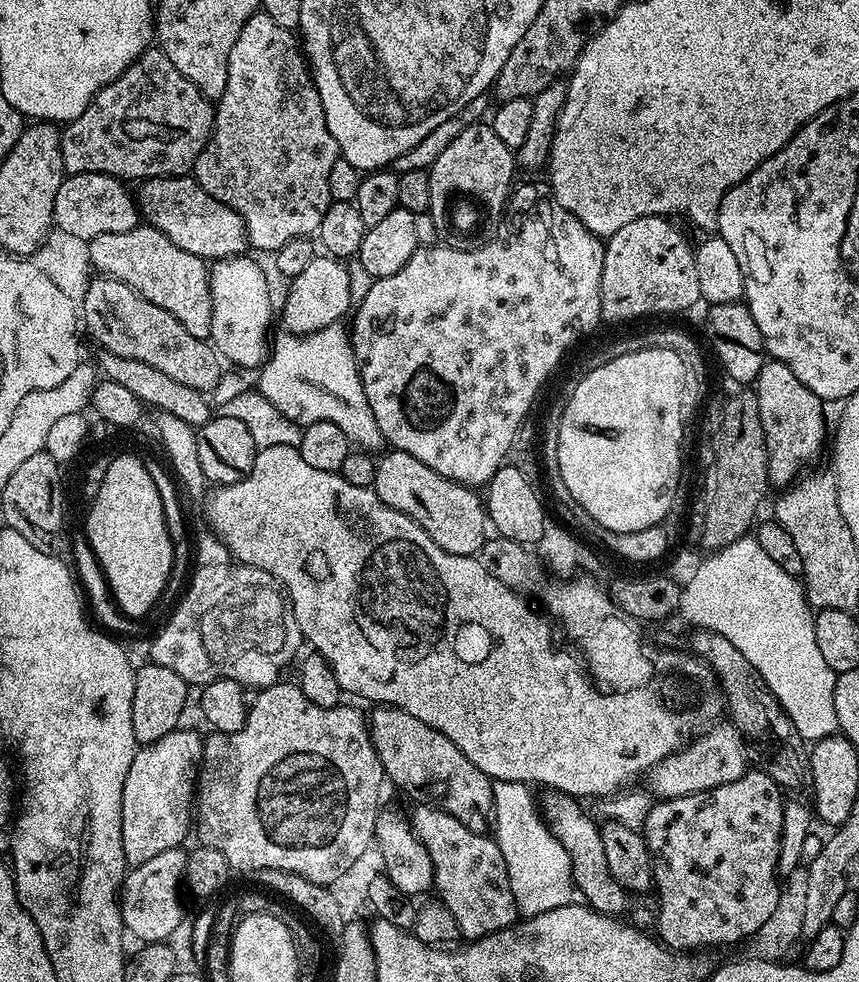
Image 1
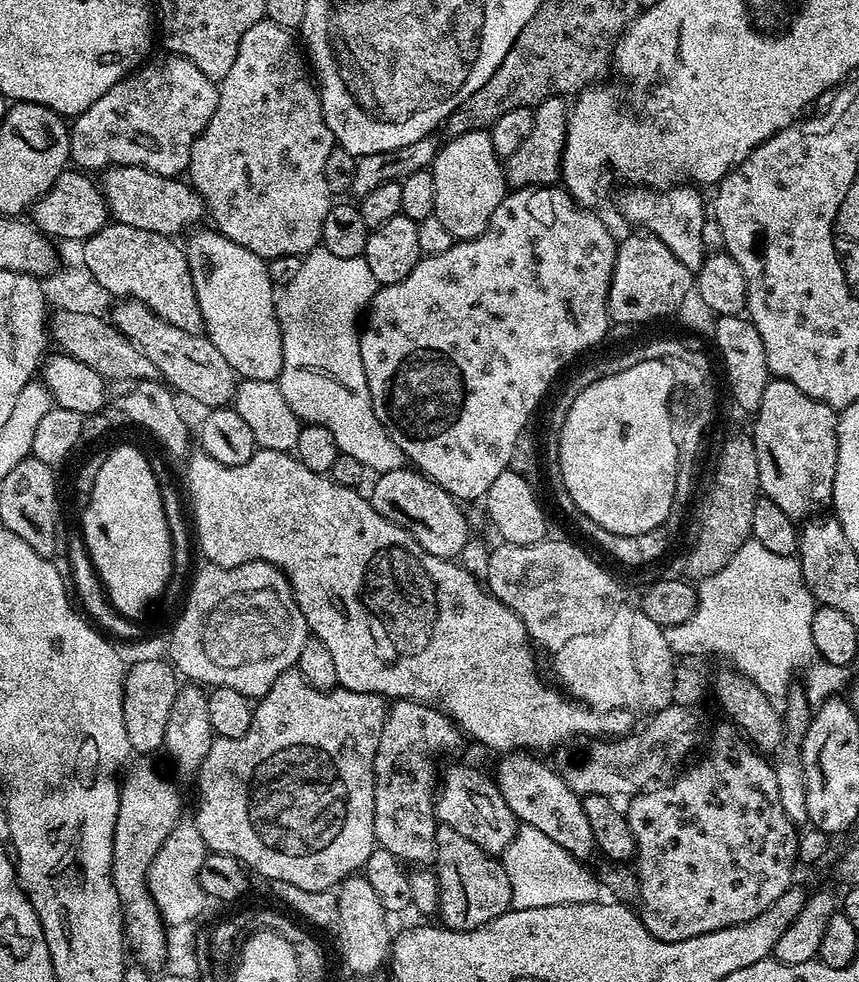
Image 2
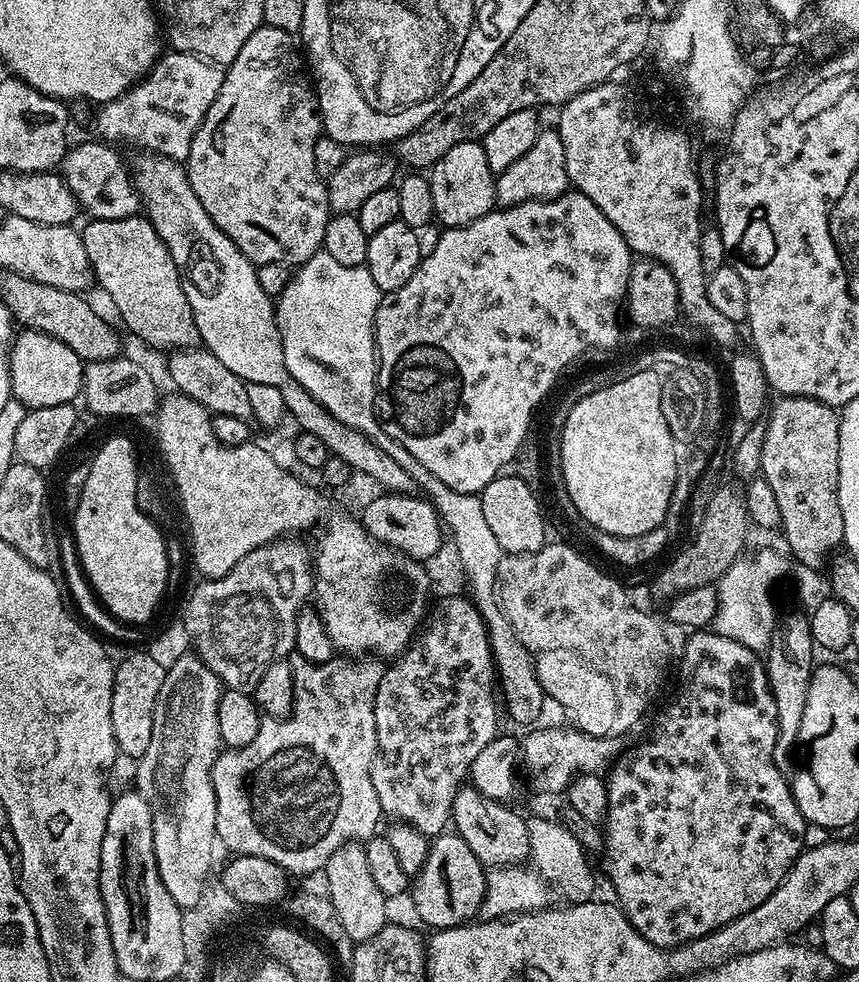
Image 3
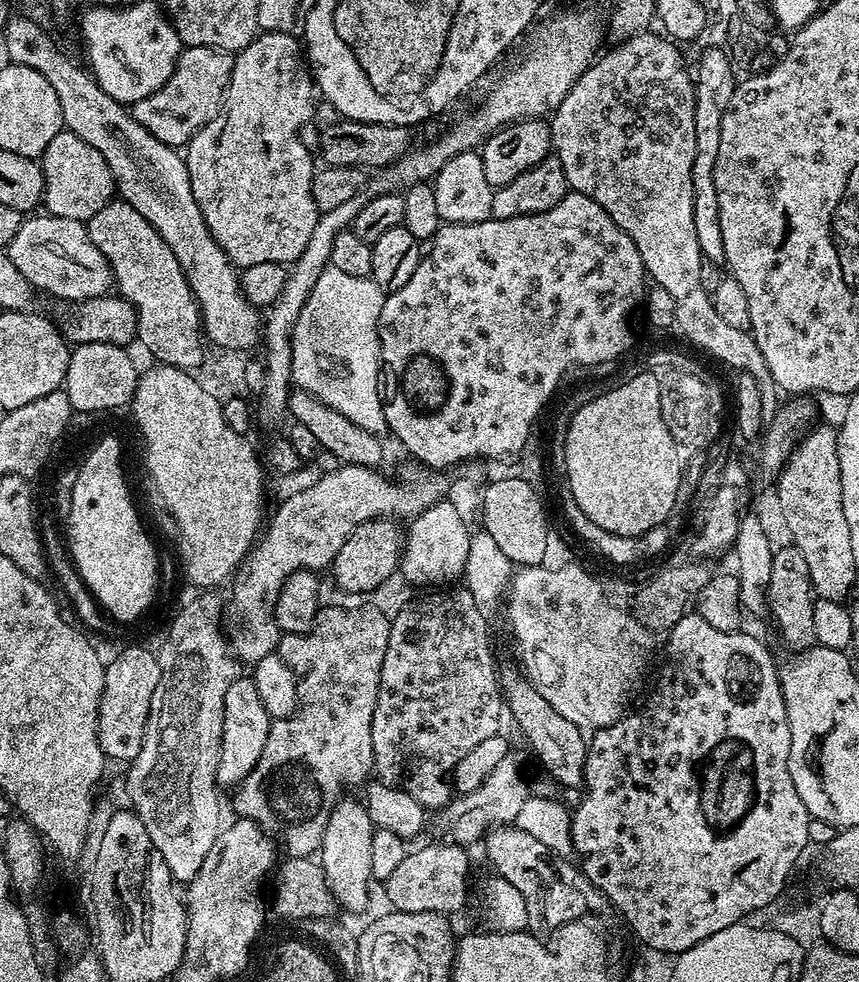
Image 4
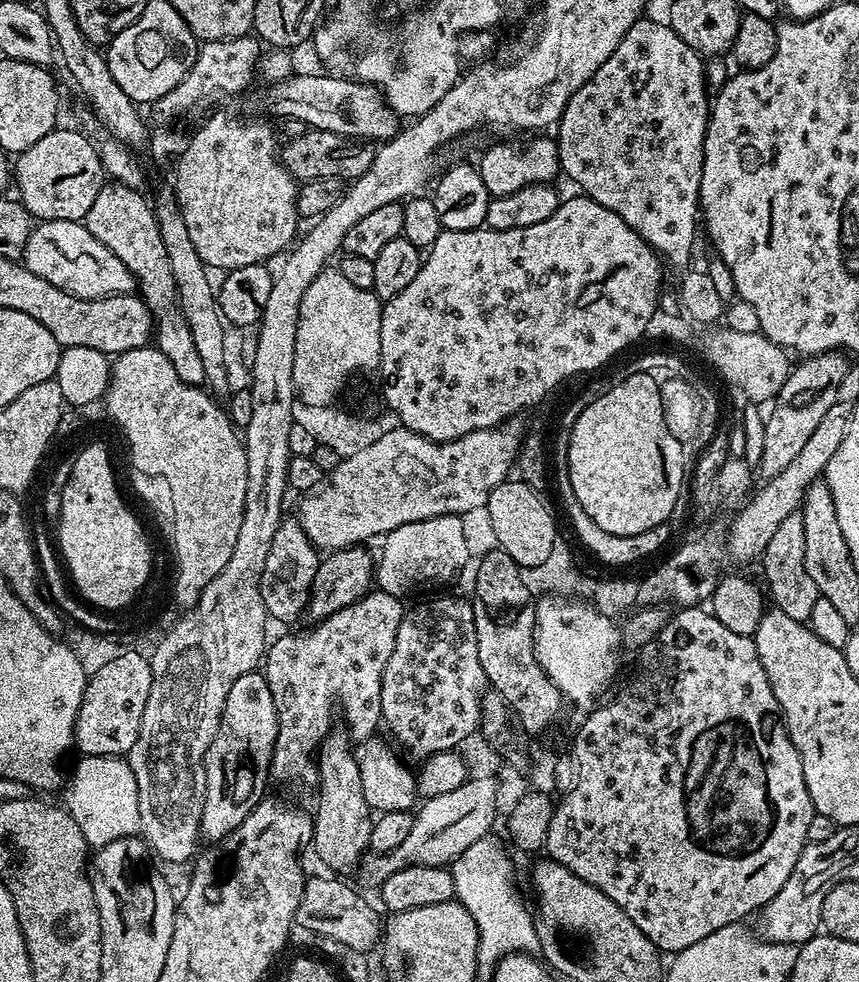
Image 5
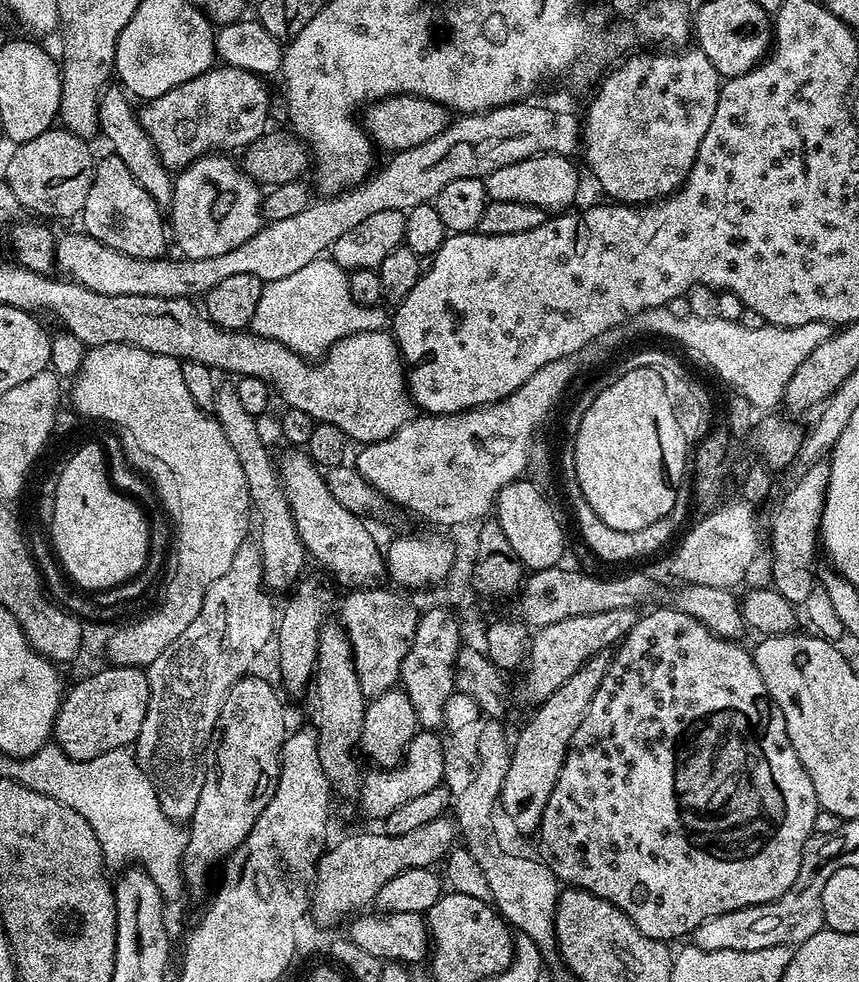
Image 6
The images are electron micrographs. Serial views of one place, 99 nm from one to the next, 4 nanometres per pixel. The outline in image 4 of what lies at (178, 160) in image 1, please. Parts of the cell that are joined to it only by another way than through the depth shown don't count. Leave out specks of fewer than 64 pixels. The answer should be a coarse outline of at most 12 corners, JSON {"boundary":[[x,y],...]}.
{"boundary":[[185,47],[131,105],[154,138],[187,145],[218,114],[233,53]]}

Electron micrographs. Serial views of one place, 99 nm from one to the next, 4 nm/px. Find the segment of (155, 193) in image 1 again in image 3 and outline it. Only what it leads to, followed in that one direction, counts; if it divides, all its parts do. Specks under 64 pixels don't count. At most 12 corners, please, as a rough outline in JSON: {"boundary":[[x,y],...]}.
{"boundary":[[108,142],[69,147],[62,175],[93,220],[141,211]]}

